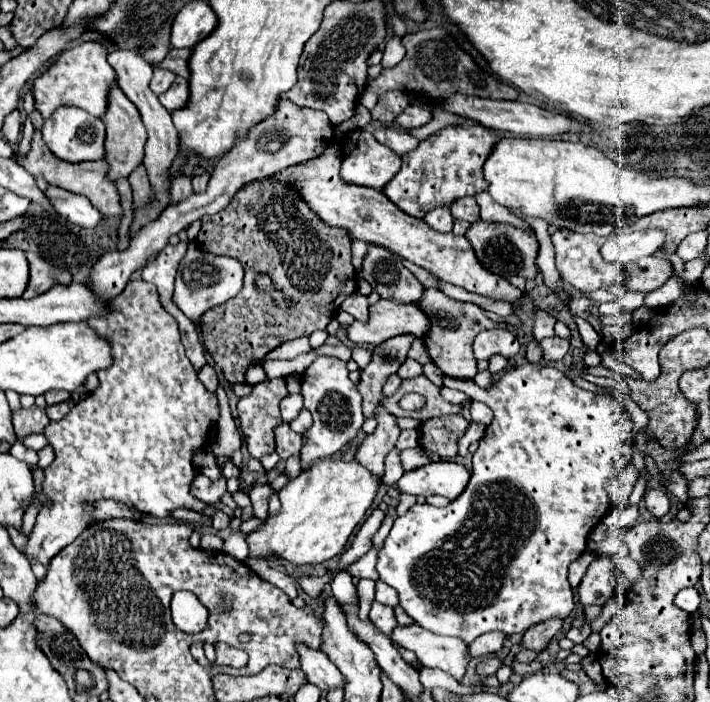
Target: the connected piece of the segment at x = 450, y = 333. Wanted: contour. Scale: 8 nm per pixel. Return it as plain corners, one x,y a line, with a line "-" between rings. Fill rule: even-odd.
427,289
421,297
421,307
431,319
431,329
425,335
425,345
433,363
443,371
443,375
457,379
473,379
477,375
477,363
471,351
471,343
477,333
485,329
493,329
493,321
483,315
483,311
475,303
463,303
447,297
441,291

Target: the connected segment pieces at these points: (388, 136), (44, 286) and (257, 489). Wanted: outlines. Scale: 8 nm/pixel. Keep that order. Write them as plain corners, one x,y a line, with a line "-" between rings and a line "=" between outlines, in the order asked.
379,127
375,131
375,137
377,137
379,143
383,143
385,147
389,147
397,155
405,155
405,153
413,151
419,145
417,137
409,135
403,129
397,129
397,127
=
27,251
25,252
27,261
29,261
29,283
23,291
25,299
37,297
45,291
49,291
55,285
67,285
71,283
71,273
61,271
53,265
49,265
47,261
43,261
38,253
=
269,483
265,485
255,485
253,491
251,491
251,503
253,503
253,511
255,511
255,517
257,519
267,519
267,503
269,503
269,497
277,493

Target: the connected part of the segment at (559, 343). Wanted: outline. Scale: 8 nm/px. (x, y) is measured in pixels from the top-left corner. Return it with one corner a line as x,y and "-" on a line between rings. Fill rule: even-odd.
551,337
551,339
541,339
537,343
543,349
543,361
547,361
547,363
561,361
565,357
565,353
569,351
569,341
567,339

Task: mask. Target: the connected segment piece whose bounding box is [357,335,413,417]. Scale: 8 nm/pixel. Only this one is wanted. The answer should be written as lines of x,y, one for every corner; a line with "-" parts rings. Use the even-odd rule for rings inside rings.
401,335
389,341
383,341
373,349
371,363
361,371
361,379
357,383
359,393
363,395
363,415
373,417
375,407
381,403
383,393
381,387
385,385
387,377
395,373
401,363
407,359
407,351
413,343
413,337

